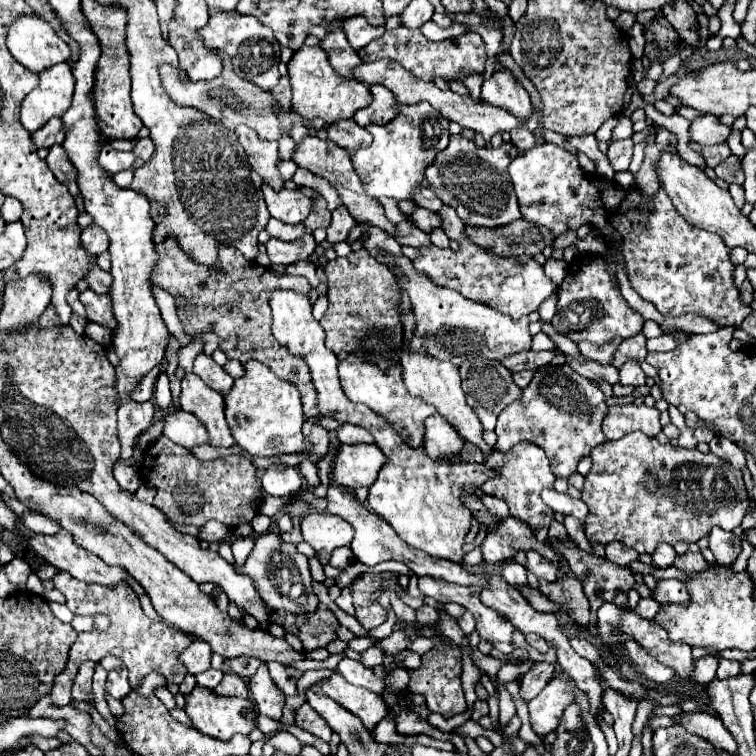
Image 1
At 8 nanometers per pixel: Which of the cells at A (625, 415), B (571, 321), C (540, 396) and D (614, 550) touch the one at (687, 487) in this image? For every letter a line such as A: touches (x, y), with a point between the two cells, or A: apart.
A: touches (633, 432)
B: apart
C: touches (596, 446)
D: touches (623, 544)

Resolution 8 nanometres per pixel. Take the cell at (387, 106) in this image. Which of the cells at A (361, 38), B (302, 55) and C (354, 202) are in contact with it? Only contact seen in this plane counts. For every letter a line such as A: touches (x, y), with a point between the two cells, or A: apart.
A: apart
B: touches (368, 104)
C: apart

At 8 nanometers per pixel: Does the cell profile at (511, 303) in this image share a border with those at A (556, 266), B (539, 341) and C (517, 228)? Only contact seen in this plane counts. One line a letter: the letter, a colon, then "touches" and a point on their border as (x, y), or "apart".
A: touches (549, 276)
B: apart
C: touches (499, 255)

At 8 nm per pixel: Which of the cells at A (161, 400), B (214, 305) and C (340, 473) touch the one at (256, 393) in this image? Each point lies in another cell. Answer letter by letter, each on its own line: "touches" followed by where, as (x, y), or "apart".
A: apart
B: touches (281, 378)
C: apart

